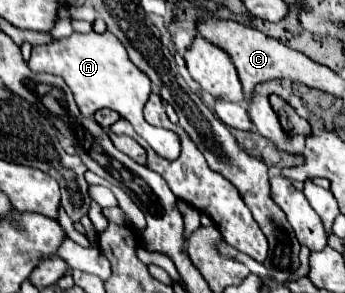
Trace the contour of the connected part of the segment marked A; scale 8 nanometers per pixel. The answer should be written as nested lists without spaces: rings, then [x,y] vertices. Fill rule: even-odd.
[[[72,33],[70,37],[50,41],[48,45],[36,45],[32,47],[32,57],[28,61],[28,67],[34,73],[52,73],[58,75],[66,81],[70,91],[74,93],[74,101],[78,103],[78,109],[82,109],[82,115],[92,117],[98,109],[112,109],[120,117],[128,119],[136,133],[144,137],[150,147],[166,157],[166,159],[176,159],[180,155],[180,139],[176,133],[162,129],[162,127],[152,127],[146,123],[142,109],[146,103],[146,97],[150,95],[150,79],[128,59],[126,49],[122,43],[110,33]]]

